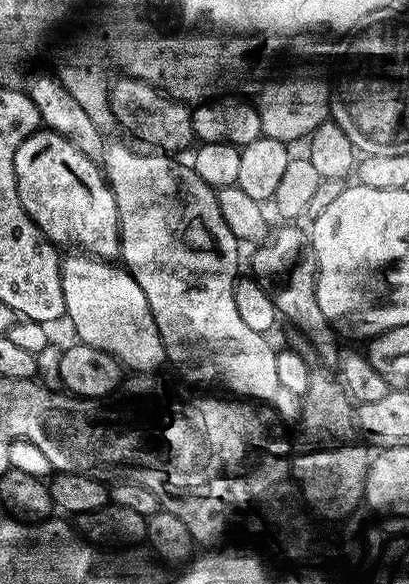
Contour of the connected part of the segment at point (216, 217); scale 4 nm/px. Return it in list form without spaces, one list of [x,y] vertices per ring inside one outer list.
[[[107,143],[106,155],[102,157],[100,164],[104,169],[106,182],[109,184],[112,194],[116,198],[116,210],[118,211],[118,225],[120,226],[120,242],[122,250],[120,253],[121,263],[124,265],[131,278],[144,290],[148,298],[148,306],[152,310],[152,318],[156,318],[156,326],[160,330],[162,344],[166,347],[166,360],[174,363],[184,375],[190,380],[195,380],[198,384],[223,384],[227,388],[227,393],[238,398],[245,398],[250,402],[270,402],[273,401],[280,377],[276,374],[276,358],[278,352],[269,344],[267,337],[263,333],[251,330],[249,326],[240,319],[240,314],[236,311],[236,298],[234,297],[234,281],[239,279],[238,272],[238,248],[240,242],[228,230],[228,222],[224,222],[224,214],[220,214],[218,197],[215,189],[209,188],[204,182],[204,178],[196,175],[193,167],[189,163],[181,164],[181,159],[170,154],[159,154],[154,150],[142,150],[146,152],[133,152],[126,144]]]

